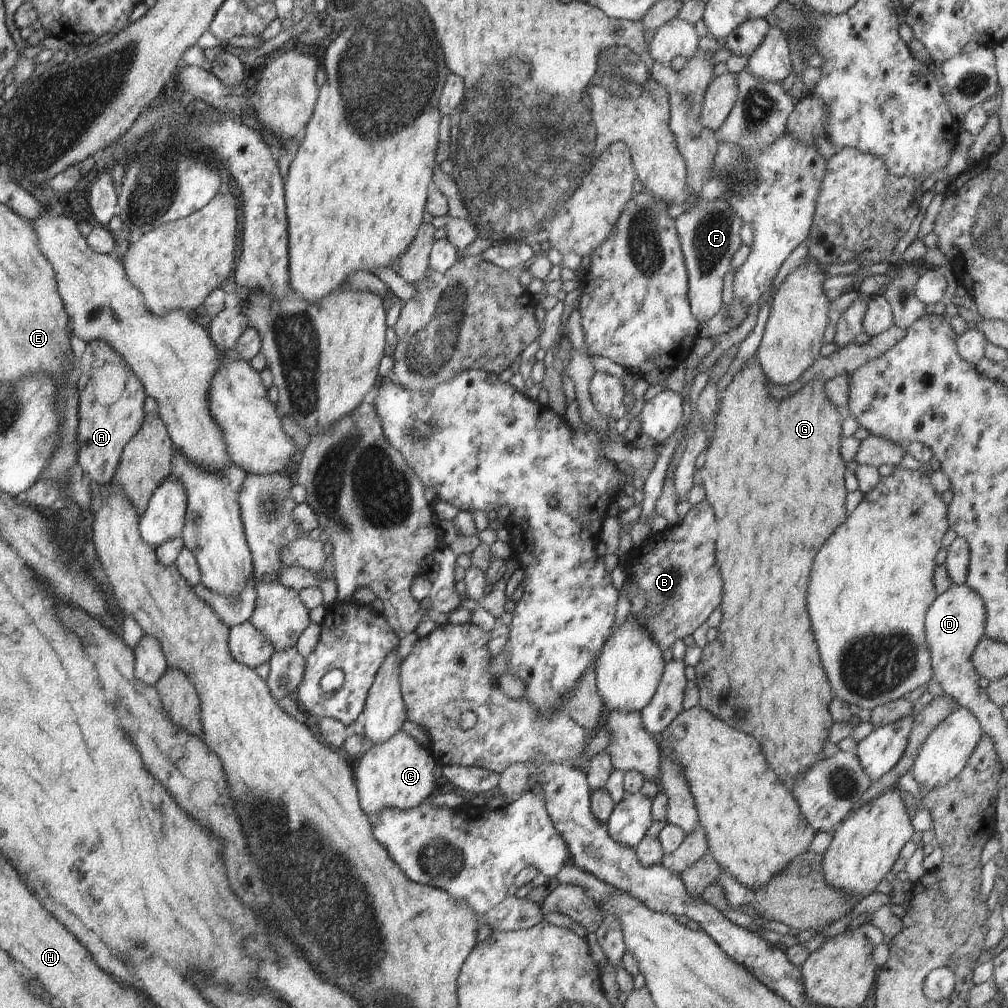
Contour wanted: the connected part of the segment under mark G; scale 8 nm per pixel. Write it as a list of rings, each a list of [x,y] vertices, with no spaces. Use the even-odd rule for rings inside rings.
[[[753,357],[747,361],[724,390],[719,391],[720,405],[715,418],[715,435],[709,447],[704,451],[706,459],[701,468],[702,486],[718,520],[720,536],[718,536],[718,546],[716,546],[716,560],[718,560],[722,582],[724,582],[724,594],[722,594],[722,604],[720,604],[724,618],[717,628],[716,639],[702,648],[701,659],[695,666],[695,683],[699,688],[699,707],[711,712],[732,728],[752,734],[760,742],[768,766],[776,772],[776,776],[784,785],[789,786],[798,775],[801,775],[802,771],[817,763],[817,760],[825,758],[822,748],[824,742],[829,740],[829,732],[835,721],[828,710],[830,700],[832,700],[832,690],[826,680],[826,674],[824,674],[824,668],[818,656],[818,648],[814,644],[810,618],[806,612],[806,586],[810,580],[810,566],[814,562],[816,552],[828,540],[828,536],[846,520],[846,508],[844,508],[846,494],[848,494],[844,488],[844,468],[846,468],[844,464],[846,462],[840,456],[840,438],[843,437],[841,424],[844,414],[829,401],[824,379],[809,380],[797,393],[784,400],[776,400],[770,396],[767,380],[762,367]]]

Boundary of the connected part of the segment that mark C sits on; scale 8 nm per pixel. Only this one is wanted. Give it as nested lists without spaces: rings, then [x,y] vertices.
[[[403,729],[394,736],[371,748],[362,756],[355,771],[356,786],[362,810],[368,818],[377,815],[383,808],[408,810],[424,802],[436,793],[434,757],[428,749],[420,746]]]

